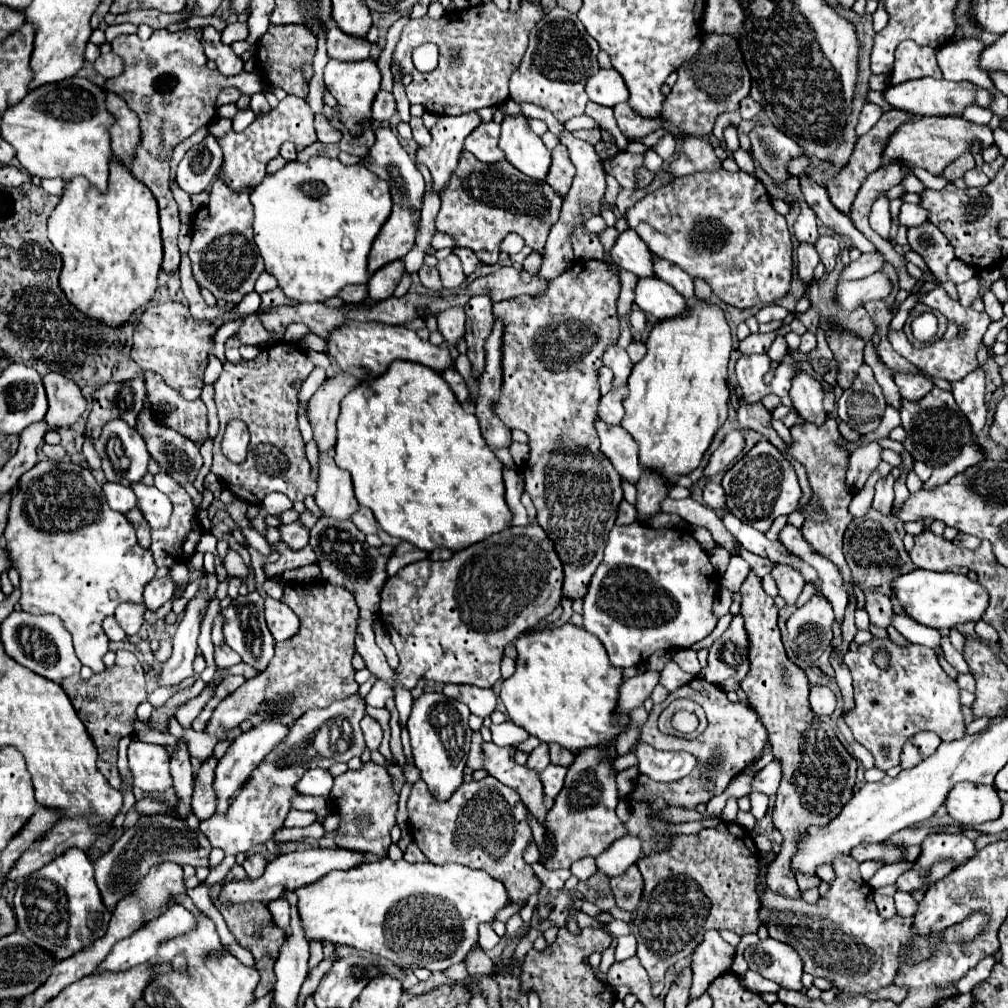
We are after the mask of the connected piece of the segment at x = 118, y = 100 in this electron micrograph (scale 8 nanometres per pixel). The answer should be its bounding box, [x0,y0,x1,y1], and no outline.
[106,91,140,165]

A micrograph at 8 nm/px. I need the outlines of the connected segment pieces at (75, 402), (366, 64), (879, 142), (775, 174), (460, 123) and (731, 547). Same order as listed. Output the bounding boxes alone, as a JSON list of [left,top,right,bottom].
[[44,373,86,427],[324,59,380,137],[824,109,912,213],[748,127,800,183],[416,111,482,193],[662,497,738,553]]

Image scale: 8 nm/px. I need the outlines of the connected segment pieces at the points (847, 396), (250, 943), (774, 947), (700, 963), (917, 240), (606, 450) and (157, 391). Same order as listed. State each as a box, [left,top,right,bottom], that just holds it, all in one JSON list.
[[838,365,886,427],[220,903,284,997],[744,937,802,989],[690,931,734,999],[908,221,954,281],[594,419,642,483],[144,371,209,443]]

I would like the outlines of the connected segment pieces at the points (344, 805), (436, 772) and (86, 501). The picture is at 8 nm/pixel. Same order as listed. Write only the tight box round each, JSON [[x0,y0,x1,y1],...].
[[328,761,398,857],[408,693,472,801],[4,461,156,673]]

